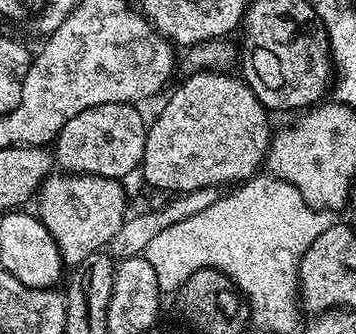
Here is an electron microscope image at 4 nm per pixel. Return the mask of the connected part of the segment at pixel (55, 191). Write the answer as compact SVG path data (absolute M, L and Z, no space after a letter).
M60 171L45 178L38 194L38 216L54 240L64 237L64 241L68 241L68 249L60 252L61 257L68 253L68 258L64 260L65 266L75 267L82 263L82 259L86 259L86 255L90 255L84 245L92 245L93 253L101 252L107 246L108 240L118 231L118 227L122 227L126 219L124 200L126 194L123 184L111 177L95 177L89 173L67 174Z

